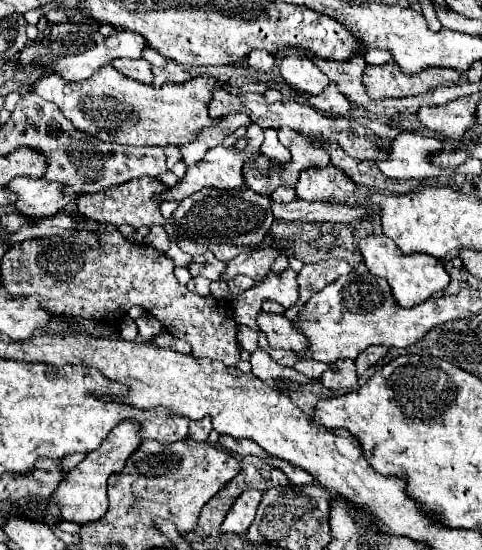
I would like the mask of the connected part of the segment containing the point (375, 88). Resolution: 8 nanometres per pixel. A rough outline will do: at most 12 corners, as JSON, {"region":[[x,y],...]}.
{"region":[[395,62],[367,66],[371,100],[419,96],[457,84],[453,68],[403,74]]}

